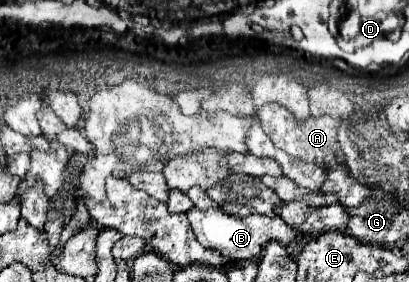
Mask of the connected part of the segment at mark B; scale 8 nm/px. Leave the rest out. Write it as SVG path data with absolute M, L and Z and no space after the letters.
M192 208L188 212L188 220L192 224L196 240L206 248L218 250L228 260L252 260L252 258L258 258L262 254L262 248L272 240L278 240L280 244L290 246L298 238L298 230L294 230L292 226L286 226L282 218L268 218L258 214L248 218L238 218L238 216L230 216L222 212L220 208L208 208L208 210Z

